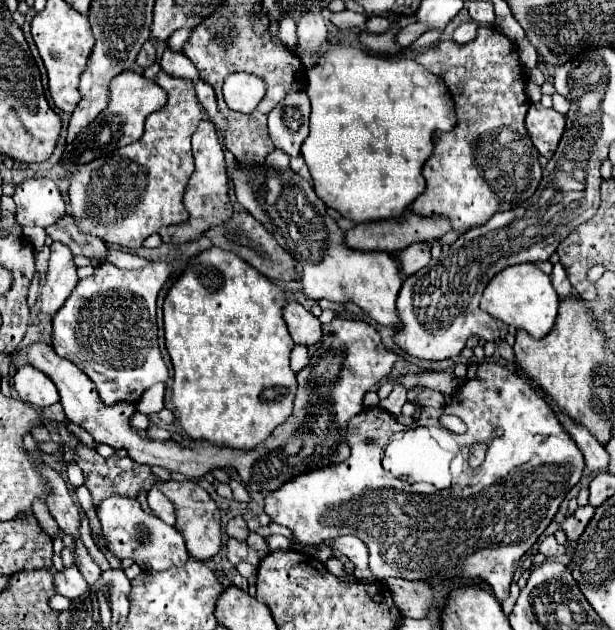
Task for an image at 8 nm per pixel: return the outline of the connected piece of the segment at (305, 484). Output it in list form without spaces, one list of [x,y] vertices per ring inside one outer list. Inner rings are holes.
[[[483,362],[479,364],[479,370],[477,370],[477,378],[475,380],[467,380],[467,384],[459,386],[453,396],[451,396],[451,402],[445,404],[441,410],[423,410],[423,412],[429,412],[425,416],[425,424],[439,424],[437,418],[441,414],[455,414],[459,416],[465,424],[467,424],[467,432],[465,434],[459,434],[457,440],[459,440],[459,446],[465,460],[471,456],[471,446],[477,444],[477,442],[485,442],[487,444],[487,454],[485,454],[485,460],[479,468],[471,470],[471,468],[465,468],[463,470],[463,476],[459,478],[457,486],[451,486],[443,492],[435,492],[435,494],[419,494],[419,492],[411,492],[411,486],[409,484],[403,484],[401,480],[391,480],[391,476],[387,476],[387,472],[383,472],[383,466],[379,464],[379,456],[383,454],[383,444],[387,444],[387,440],[391,440],[389,436],[393,436],[393,416],[383,410],[383,408],[365,408],[365,412],[357,414],[355,418],[352,418],[349,422],[349,432],[351,432],[351,456],[349,460],[345,460],[343,464],[333,464],[331,468],[321,468],[319,472],[307,472],[307,476],[297,476],[295,480],[283,484],[283,488],[279,492],[271,492],[265,496],[265,512],[267,516],[275,522],[275,524],[281,524],[281,526],[287,526],[293,536],[301,542],[301,544],[317,544],[321,540],[327,540],[327,538],[337,538],[341,534],[353,534],[357,536],[359,540],[363,540],[369,548],[369,568],[373,572],[373,576],[377,580],[385,580],[385,578],[403,578],[403,580],[423,580],[423,582],[433,582],[433,584],[439,584],[439,582],[445,582],[445,580],[483,580],[485,584],[491,586],[493,594],[497,600],[505,600],[509,596],[509,584],[513,580],[513,572],[515,572],[515,566],[517,562],[521,560],[521,556],[535,544],[535,540],[543,534],[543,530],[549,526],[549,522],[553,520],[561,500],[565,498],[567,490],[571,490],[581,474],[583,474],[583,454],[579,452],[577,444],[571,440],[569,434],[565,434],[565,430],[561,428],[555,412],[551,410],[551,406],[541,398],[537,396],[537,392],[529,386],[529,382],[519,376],[517,372],[511,372],[499,364],[491,364],[491,362]],[[501,428],[503,434],[501,436],[493,436],[493,432]],[[453,496],[459,496],[467,502],[453,502]]]

